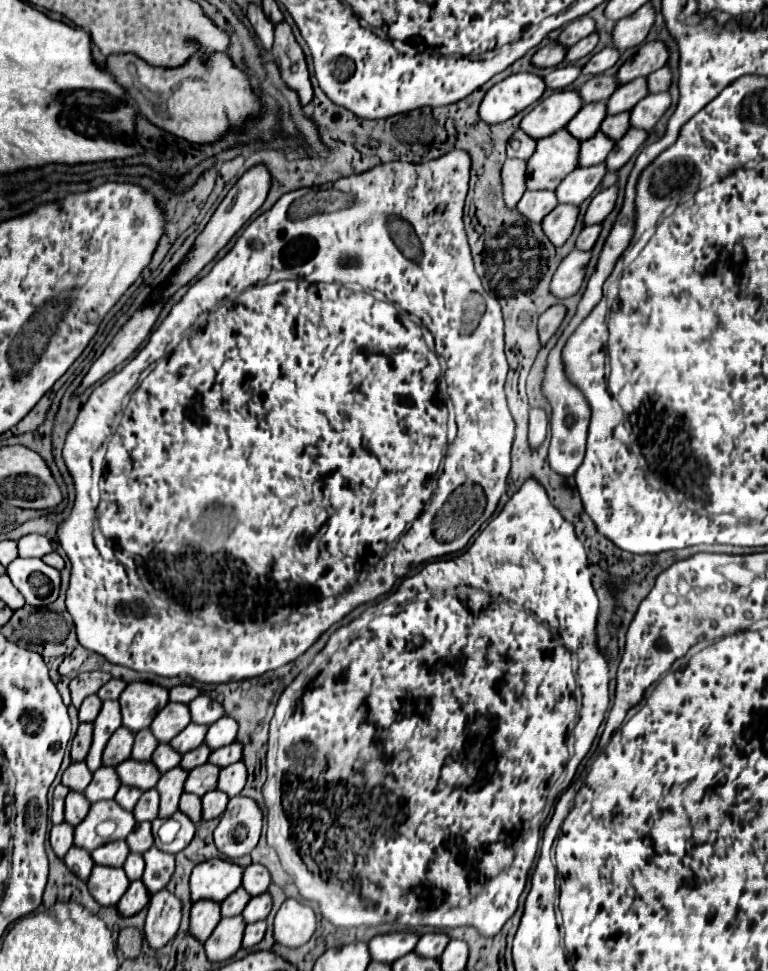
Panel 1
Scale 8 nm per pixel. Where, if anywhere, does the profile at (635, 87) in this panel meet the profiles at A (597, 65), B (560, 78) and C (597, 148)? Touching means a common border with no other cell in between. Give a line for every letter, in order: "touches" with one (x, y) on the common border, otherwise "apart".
A: apart
B: apart
C: apart

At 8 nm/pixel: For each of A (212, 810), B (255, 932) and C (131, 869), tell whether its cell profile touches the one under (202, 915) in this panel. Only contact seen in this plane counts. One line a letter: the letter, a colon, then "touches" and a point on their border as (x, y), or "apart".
A: apart
B: apart
C: apart

